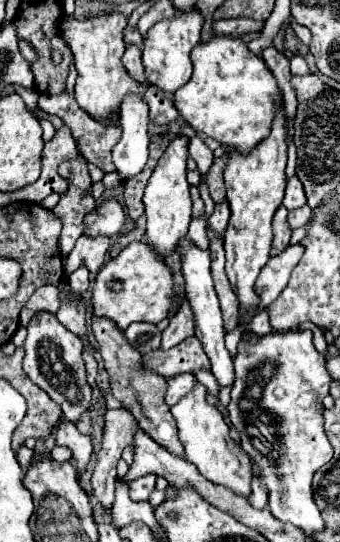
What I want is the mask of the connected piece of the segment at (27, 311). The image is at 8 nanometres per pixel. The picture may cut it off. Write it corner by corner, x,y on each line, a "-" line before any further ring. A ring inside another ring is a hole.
56,286
38,288
38,292
34,292
30,296
28,304
22,308
22,312
20,312
20,324
28,326
32,316
38,314
38,312
44,312
44,310
56,314
58,306
60,306
60,300
58,300
58,288

